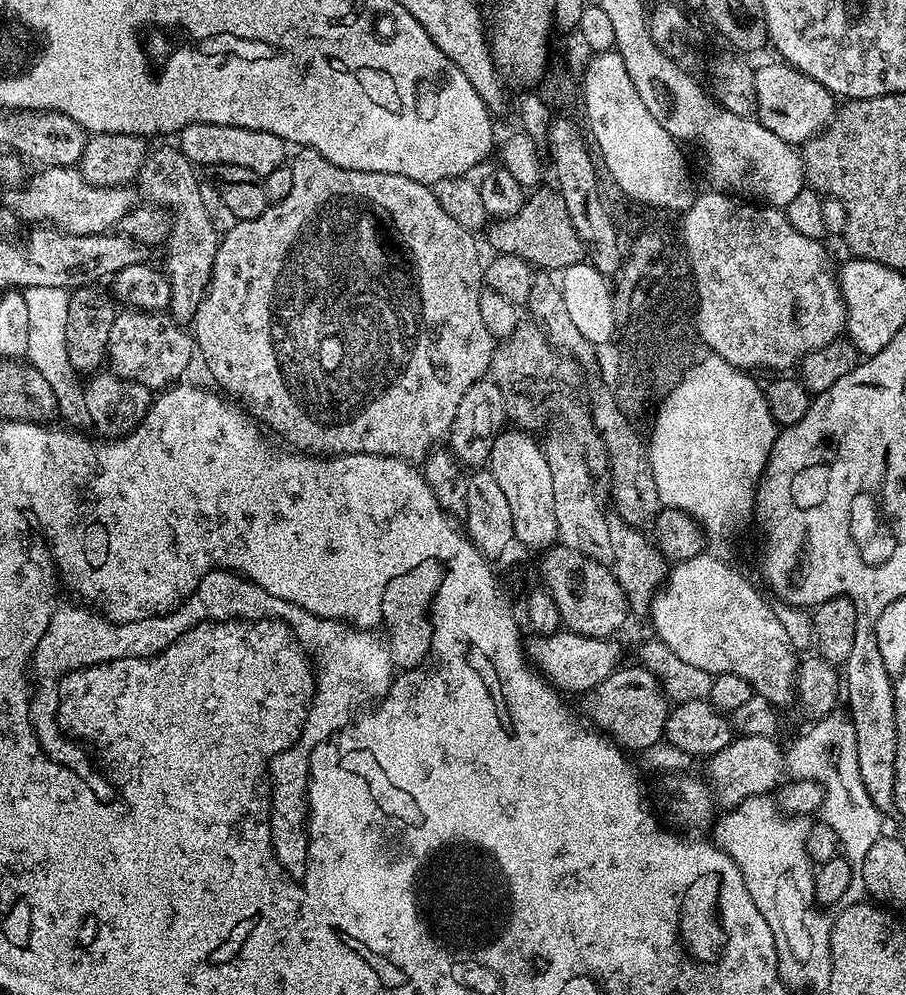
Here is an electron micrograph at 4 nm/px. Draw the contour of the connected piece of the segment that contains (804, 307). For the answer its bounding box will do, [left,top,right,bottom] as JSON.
[680,190,846,370]

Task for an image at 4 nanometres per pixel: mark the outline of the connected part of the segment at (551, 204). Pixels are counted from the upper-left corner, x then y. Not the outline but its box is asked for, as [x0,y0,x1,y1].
[488,186,586,270]

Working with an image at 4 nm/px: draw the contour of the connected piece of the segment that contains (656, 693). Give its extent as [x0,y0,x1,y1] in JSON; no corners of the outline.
[587,666,670,754]

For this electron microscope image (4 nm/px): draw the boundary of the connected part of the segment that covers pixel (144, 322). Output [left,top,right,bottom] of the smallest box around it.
[106,310,194,390]

